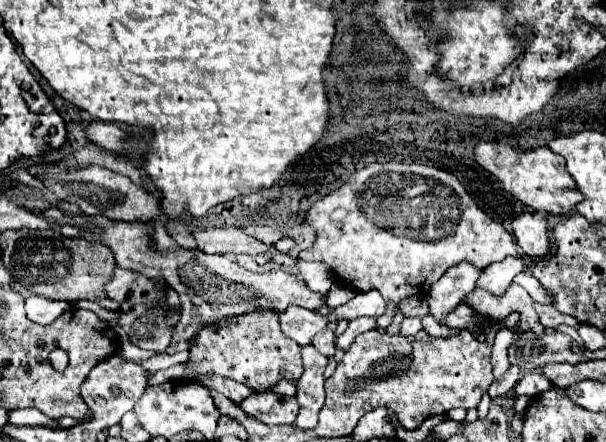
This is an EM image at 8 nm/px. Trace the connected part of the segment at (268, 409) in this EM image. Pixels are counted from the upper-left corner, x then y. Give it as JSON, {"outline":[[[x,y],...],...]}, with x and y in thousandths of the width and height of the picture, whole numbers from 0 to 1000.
{"outline":[[[417,887],[394,919],[437,959],[483,959],[493,932],[493,914],[483,896],[457,887]]]}

